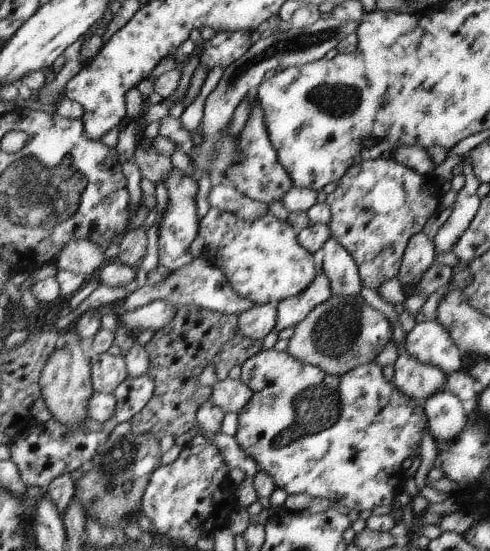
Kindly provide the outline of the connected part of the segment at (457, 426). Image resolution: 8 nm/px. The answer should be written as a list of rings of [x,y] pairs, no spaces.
[[[442,388],[422,402],[427,430],[434,442],[454,439],[466,425],[467,416],[455,395]]]

